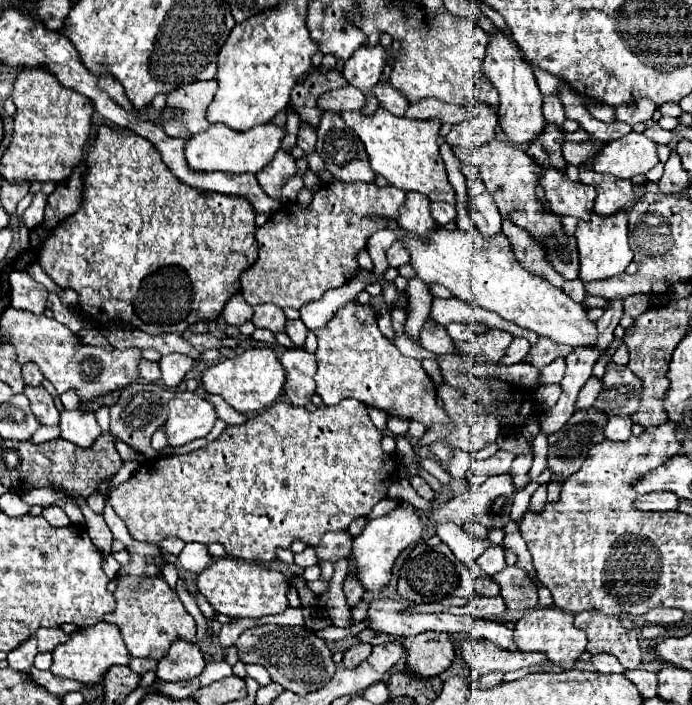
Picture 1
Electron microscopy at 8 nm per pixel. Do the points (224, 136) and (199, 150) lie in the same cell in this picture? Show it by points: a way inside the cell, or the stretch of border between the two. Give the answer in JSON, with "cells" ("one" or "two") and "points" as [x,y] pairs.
{"cells":"one","points":[[211,144]]}

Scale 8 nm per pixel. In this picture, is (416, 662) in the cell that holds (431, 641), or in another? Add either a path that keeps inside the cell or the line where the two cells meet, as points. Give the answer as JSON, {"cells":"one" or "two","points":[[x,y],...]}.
{"cells":"one","points":[[422,654]]}

